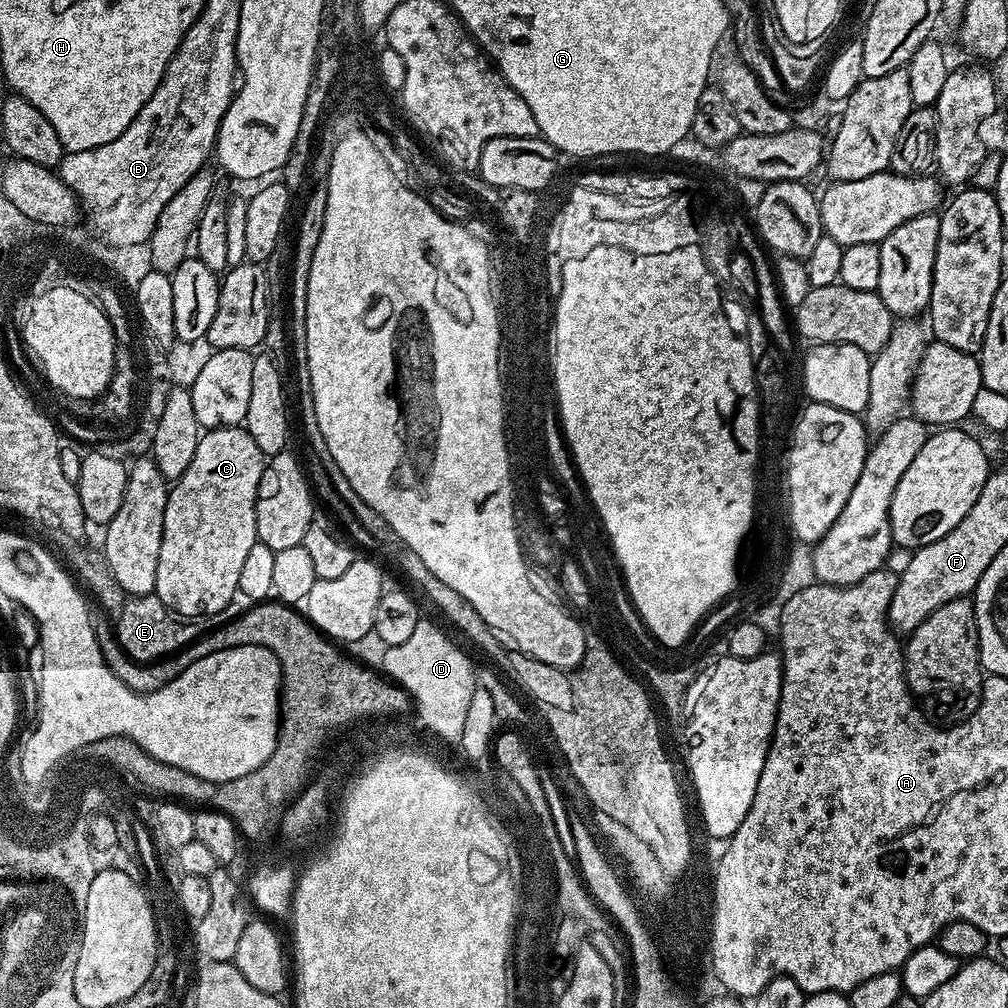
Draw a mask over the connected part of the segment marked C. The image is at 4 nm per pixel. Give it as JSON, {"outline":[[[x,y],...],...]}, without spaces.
{"outline":[[[233,426],[230,428],[214,428],[205,431],[198,442],[198,450],[194,450],[194,458],[190,466],[186,466],[186,474],[182,474],[168,489],[168,501],[166,502],[166,514],[164,515],[164,525],[162,526],[162,550],[158,554],[158,566],[160,572],[156,575],[155,595],[169,612],[180,618],[213,618],[219,617],[220,611],[232,601],[234,594],[240,591],[238,578],[242,575],[242,565],[250,554],[250,546],[258,543],[256,538],[256,495],[258,494],[258,482],[264,473],[266,457],[262,450],[258,450],[258,442],[250,438],[248,429],[243,426]]]}

